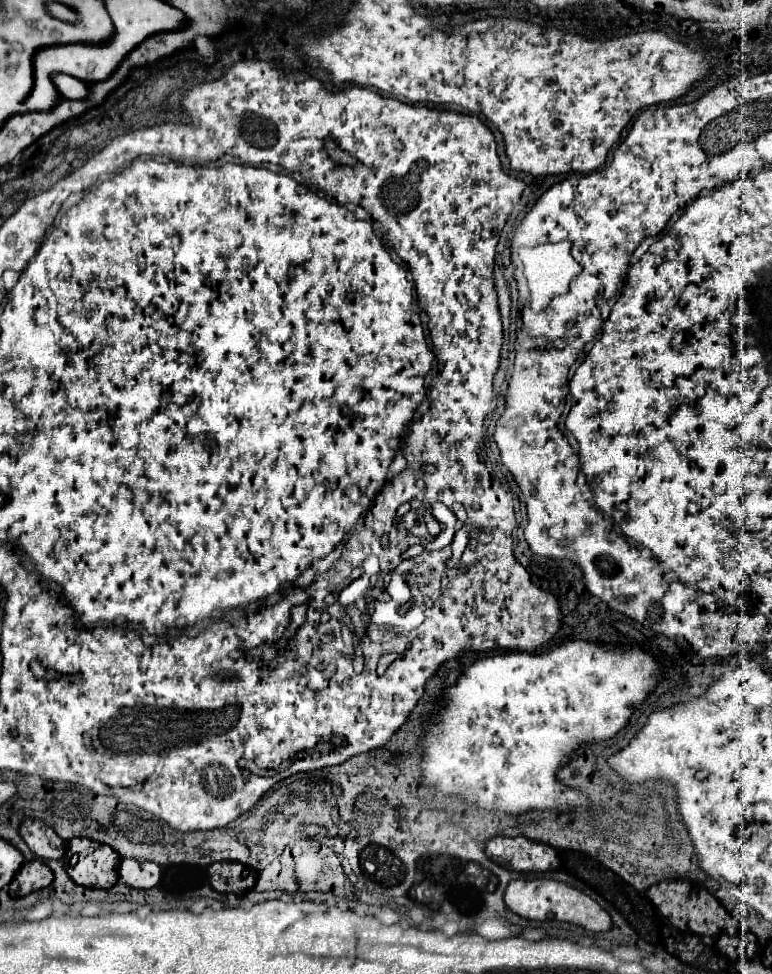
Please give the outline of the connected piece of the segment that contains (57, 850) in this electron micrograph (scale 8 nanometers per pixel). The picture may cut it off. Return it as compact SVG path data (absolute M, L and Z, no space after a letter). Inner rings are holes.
M36 819L22 821L18 833L26 845L42 859L60 859L66 851L66 843L54 831L42 827Z

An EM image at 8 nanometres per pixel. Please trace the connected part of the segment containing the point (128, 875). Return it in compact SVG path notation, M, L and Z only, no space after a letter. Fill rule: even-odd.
M122 859L120 869L118 869L120 879L134 889L150 889L158 883L160 879L160 867L156 863L144 861L142 865L132 859Z

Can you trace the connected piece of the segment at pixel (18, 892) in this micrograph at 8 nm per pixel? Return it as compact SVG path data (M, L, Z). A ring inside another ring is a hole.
M40 859L28 861L28 863L24 863L20 867L20 871L16 873L16 877L8 885L10 897L14 897L14 899L26 897L32 891L48 887L52 883L52 879L54 879L54 875L52 875L52 871L48 869L48 865L44 861L40 861Z

